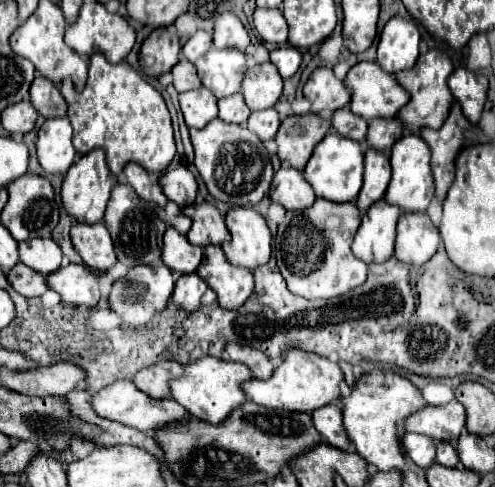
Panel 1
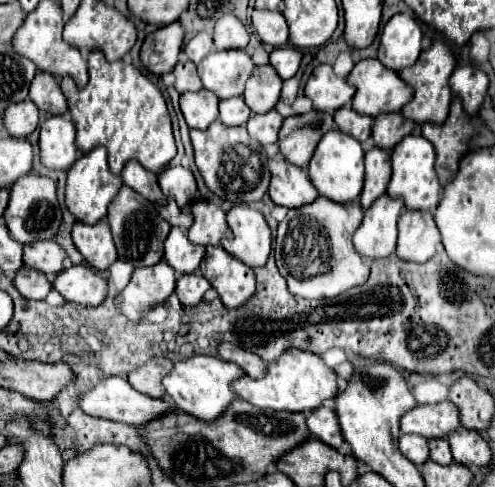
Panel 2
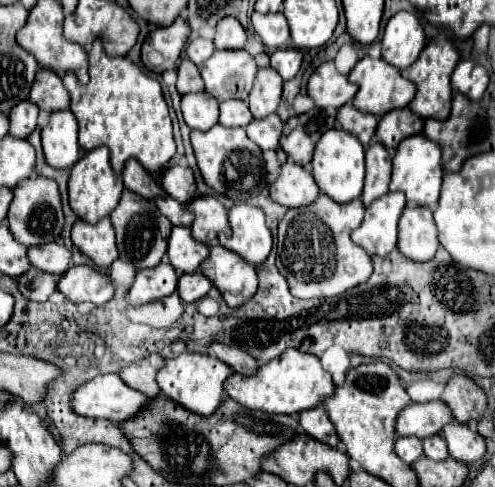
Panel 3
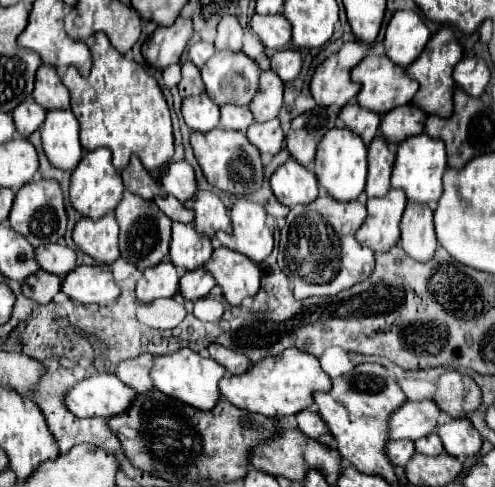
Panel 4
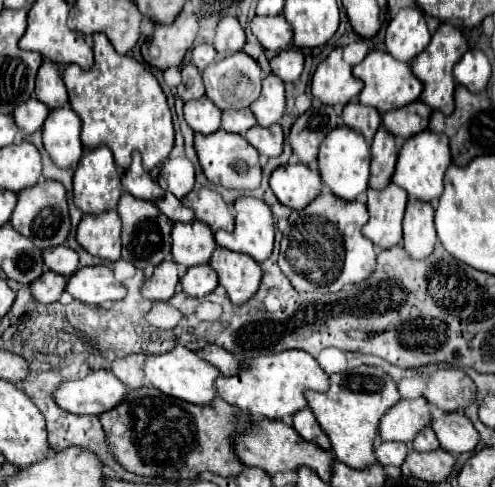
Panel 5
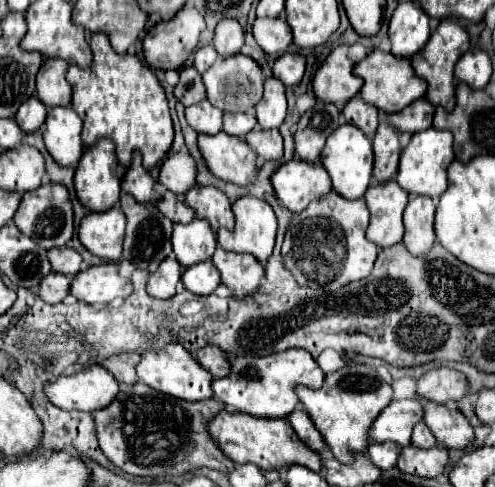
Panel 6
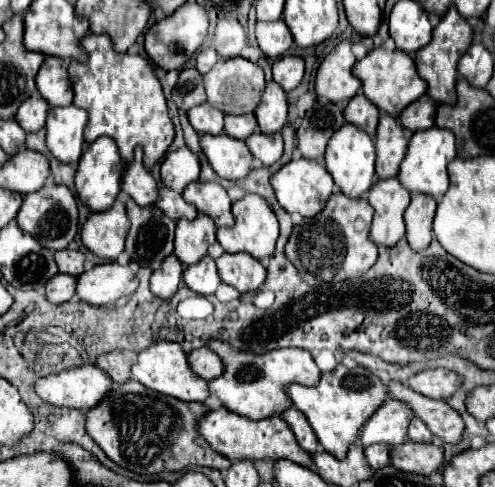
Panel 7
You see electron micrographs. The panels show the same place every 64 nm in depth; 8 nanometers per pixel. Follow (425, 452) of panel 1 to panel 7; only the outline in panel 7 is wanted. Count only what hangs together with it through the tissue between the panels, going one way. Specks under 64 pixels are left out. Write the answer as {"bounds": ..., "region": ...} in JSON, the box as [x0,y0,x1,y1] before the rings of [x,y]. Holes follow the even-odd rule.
{"bounds":[364,444,390,470],"region":[[[372,444],[364,448],[368,464],[372,470],[380,470],[390,462],[390,446],[388,444]]]}

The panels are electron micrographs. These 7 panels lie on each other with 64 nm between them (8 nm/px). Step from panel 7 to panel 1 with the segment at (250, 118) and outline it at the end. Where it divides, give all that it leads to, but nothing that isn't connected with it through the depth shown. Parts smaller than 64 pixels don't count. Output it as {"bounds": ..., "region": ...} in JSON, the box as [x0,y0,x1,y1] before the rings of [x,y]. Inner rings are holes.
{"bounds":[218,94,250,124],"region":[[[232,94],[228,98],[220,98],[218,100],[218,118],[222,118],[224,122],[232,122],[232,124],[246,124],[248,116],[250,116],[250,108],[246,106],[242,94]]]}

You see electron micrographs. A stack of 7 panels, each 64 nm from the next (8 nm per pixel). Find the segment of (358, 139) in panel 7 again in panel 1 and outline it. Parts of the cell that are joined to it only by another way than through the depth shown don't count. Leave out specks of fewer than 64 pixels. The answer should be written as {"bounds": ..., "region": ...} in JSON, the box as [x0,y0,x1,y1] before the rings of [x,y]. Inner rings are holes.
{"bounds":[304,132,364,202],"region":[[[330,132],[320,140],[304,168],[304,178],[314,188],[318,198],[328,198],[332,202],[352,202],[362,188],[362,172],[364,172],[364,152],[360,144],[354,140],[346,140],[344,136]]]}

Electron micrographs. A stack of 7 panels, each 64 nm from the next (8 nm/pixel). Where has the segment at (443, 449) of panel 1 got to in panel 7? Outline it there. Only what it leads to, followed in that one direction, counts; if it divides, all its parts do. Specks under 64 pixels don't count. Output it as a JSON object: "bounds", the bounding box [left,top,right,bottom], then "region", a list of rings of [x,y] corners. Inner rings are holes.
{"bounds":[408,418,432,442],"region":[[[414,418],[408,428],[408,438],[412,442],[432,442],[432,432],[426,428],[426,424],[422,420]]]}

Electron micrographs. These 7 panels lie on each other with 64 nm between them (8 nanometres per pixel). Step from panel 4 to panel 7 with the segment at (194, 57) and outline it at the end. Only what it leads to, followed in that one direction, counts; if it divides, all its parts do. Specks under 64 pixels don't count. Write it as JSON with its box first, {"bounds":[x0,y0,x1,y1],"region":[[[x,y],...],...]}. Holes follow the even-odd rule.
{"bounds":[196,48,218,74],"region":[[[204,48],[196,56],[196,70],[200,74],[206,74],[216,64],[216,60],[218,60],[218,52],[214,48]]]}

